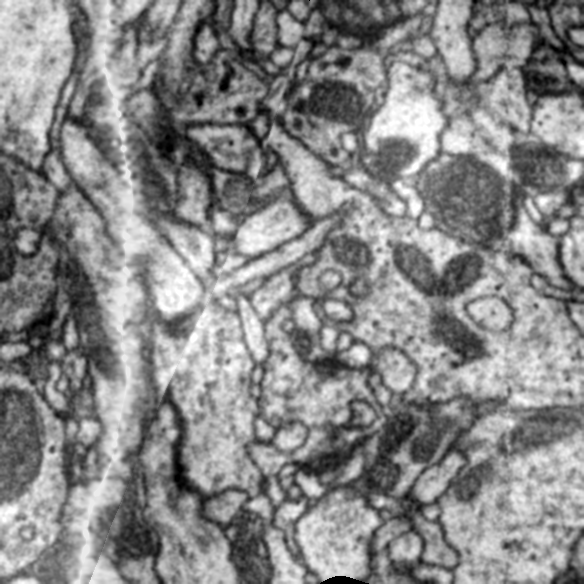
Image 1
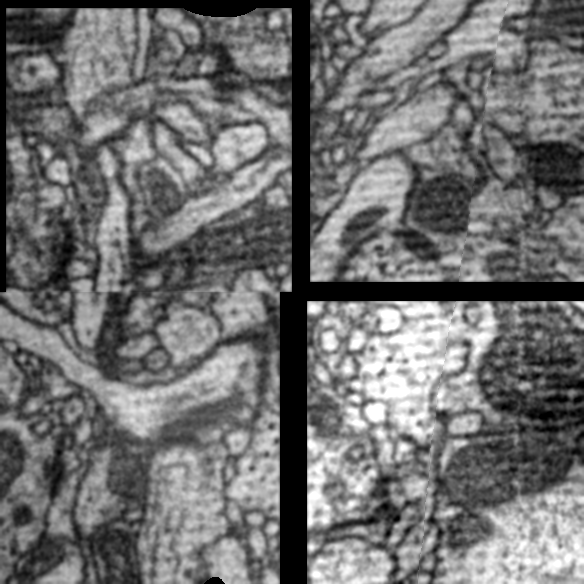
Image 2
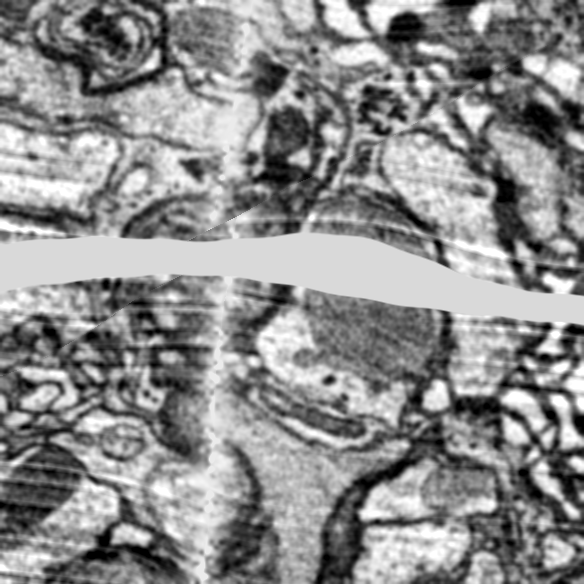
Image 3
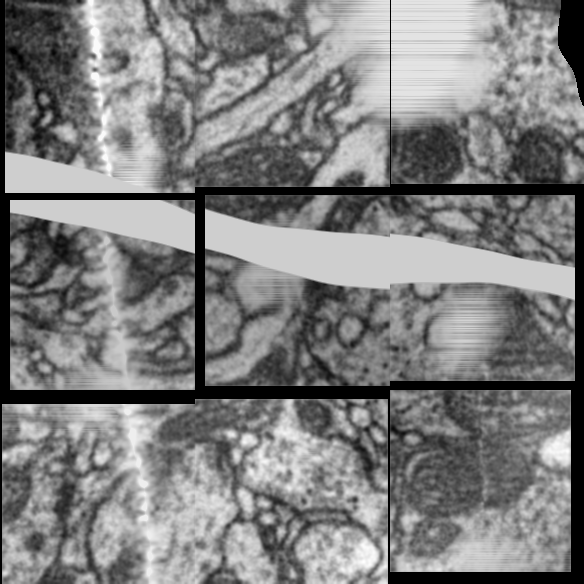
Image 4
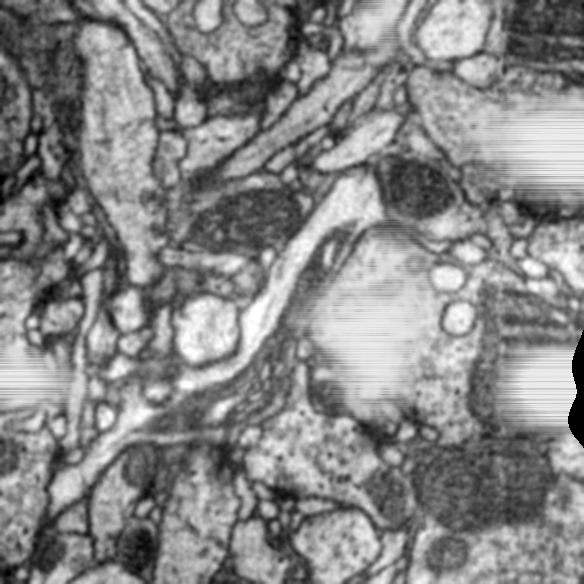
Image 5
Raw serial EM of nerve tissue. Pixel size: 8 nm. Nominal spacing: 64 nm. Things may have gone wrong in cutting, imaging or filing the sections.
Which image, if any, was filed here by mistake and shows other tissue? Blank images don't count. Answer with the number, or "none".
3

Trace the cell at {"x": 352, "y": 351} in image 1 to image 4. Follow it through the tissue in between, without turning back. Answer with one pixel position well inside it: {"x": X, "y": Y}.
{"x": 359, "y": 416}

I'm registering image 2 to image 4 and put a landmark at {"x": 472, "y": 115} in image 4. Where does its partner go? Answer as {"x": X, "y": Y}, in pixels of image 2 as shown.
{"x": 487, "y": 133}

